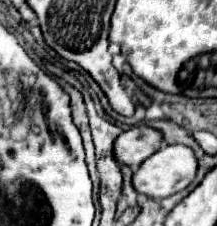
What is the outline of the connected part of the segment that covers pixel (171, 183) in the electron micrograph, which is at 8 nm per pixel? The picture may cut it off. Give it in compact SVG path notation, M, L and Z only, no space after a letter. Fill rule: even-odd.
M183 144L165 146L149 156L133 174L133 188L149 198L167 198L187 188L197 174L193 150Z

